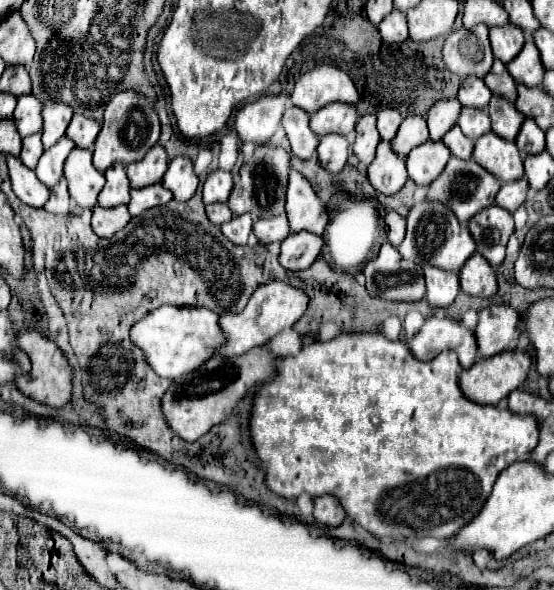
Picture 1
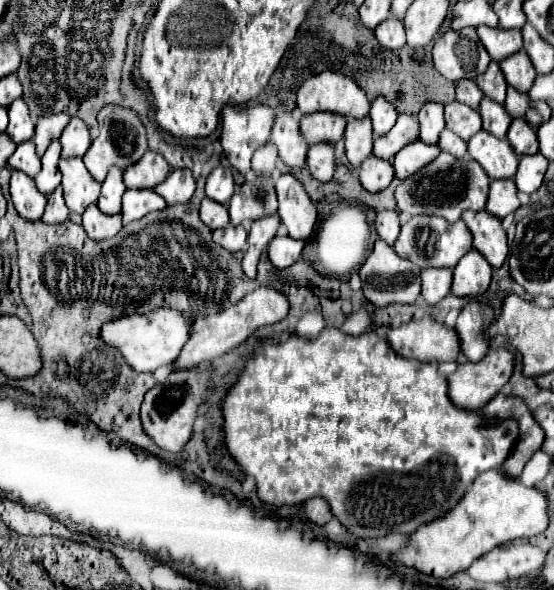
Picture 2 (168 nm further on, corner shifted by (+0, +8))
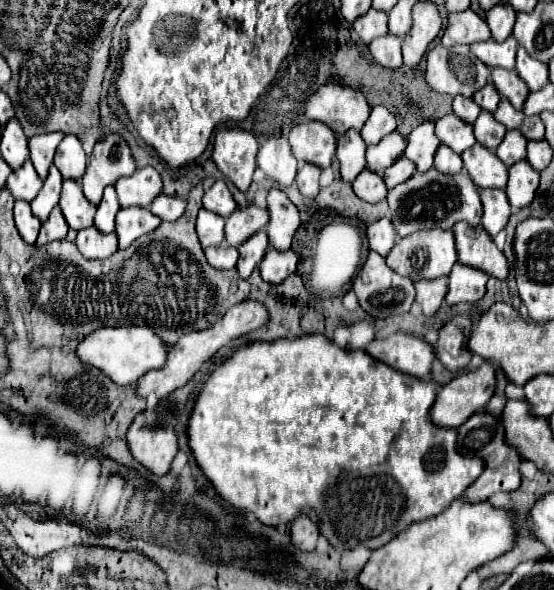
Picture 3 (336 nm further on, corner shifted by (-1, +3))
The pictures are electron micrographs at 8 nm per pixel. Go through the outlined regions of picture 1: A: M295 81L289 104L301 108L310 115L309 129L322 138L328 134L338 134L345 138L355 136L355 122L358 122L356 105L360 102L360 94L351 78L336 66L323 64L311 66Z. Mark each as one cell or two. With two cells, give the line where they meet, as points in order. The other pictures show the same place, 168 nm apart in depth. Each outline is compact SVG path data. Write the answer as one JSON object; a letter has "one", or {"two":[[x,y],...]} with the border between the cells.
{"A":{"two":[[355,105],[335,101],[309,114]]}}

